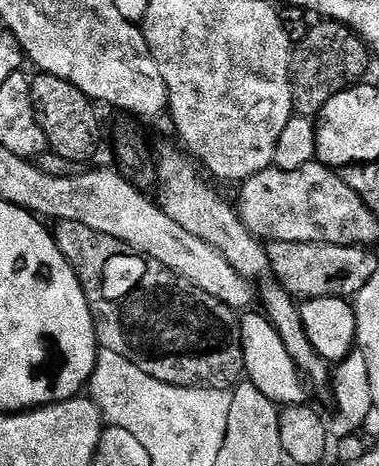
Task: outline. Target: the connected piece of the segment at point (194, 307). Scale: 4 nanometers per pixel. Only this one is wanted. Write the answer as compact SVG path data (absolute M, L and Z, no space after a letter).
M61 220L55 225L54 235L58 250L62 250L66 262L70 262L86 294L86 302L90 306L96 327L96 342L101 349L122 354L122 358L134 362L138 370L143 370L150 374L150 378L158 378L158 382L166 382L170 386L228 390L241 383L244 376L244 355L238 316L233 309L218 302L218 298L210 298L206 290L198 290L198 286L162 266L162 262L149 260L130 245L118 242L118 238L98 234L98 230L82 226L82 222Z

